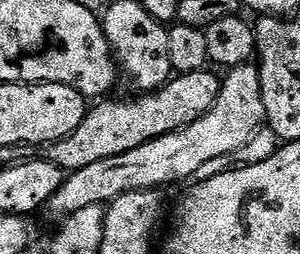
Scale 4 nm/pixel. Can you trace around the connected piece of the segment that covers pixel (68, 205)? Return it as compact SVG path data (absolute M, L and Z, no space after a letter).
M250 62L231 68L223 76L218 101L214 101L210 113L202 113L194 125L146 141L146 145L138 145L138 149L130 149L130 153L118 153L118 157L106 157L106 161L71 172L58 193L50 197L47 214L67 217L78 213L78 209L90 209L90 205L113 203L126 193L165 189L171 183L191 180L199 176L202 165L209 161L235 156L236 151L251 141L265 123L259 66Z

